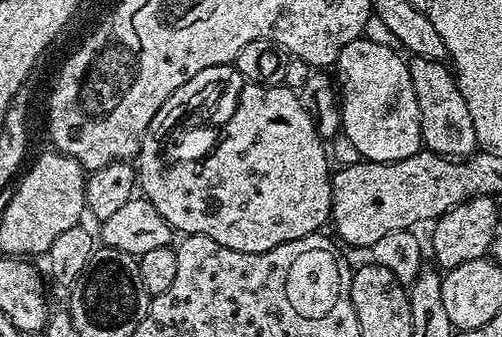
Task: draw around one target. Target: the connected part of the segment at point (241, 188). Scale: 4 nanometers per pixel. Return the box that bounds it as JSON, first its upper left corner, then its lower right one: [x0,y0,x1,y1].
[136,64,332,254]

